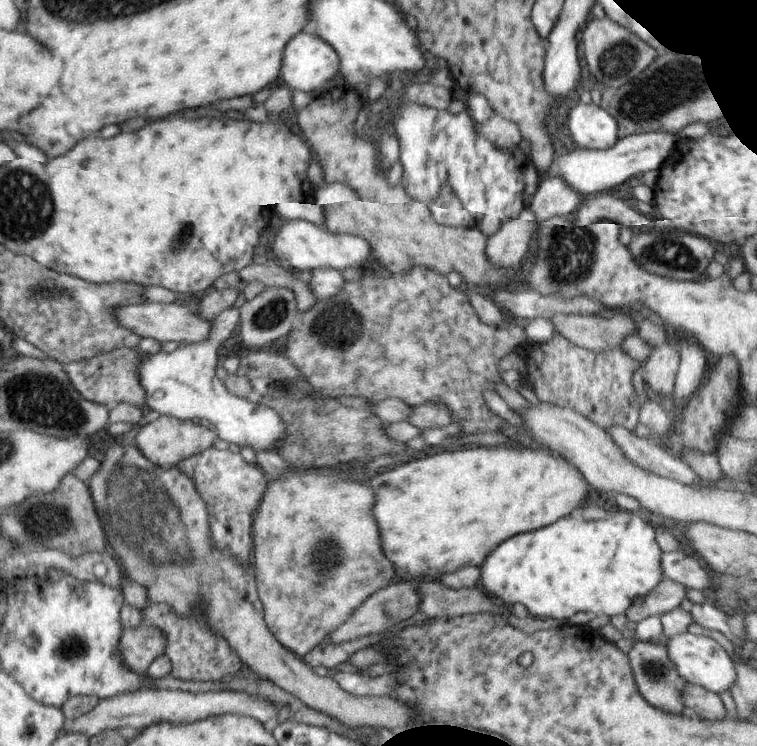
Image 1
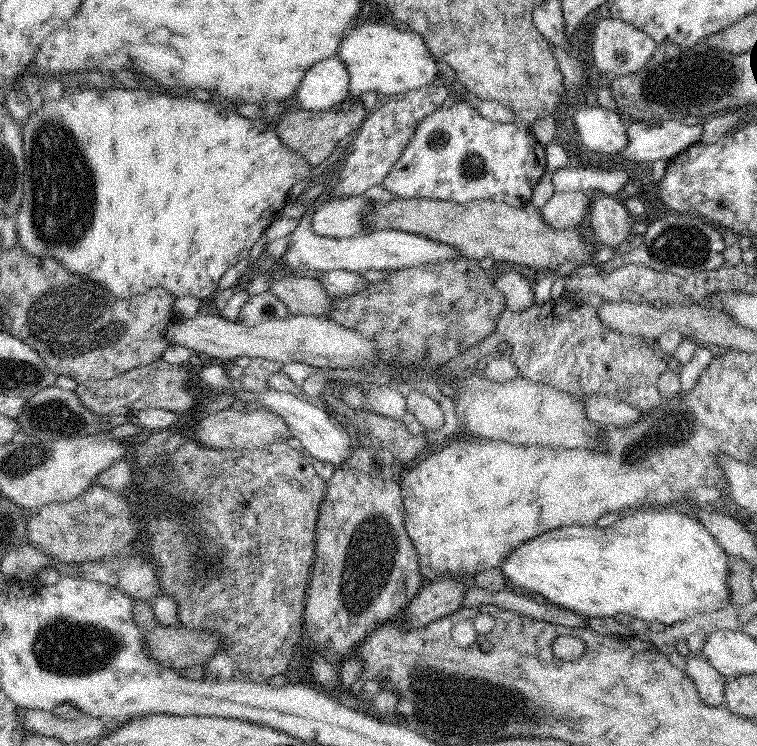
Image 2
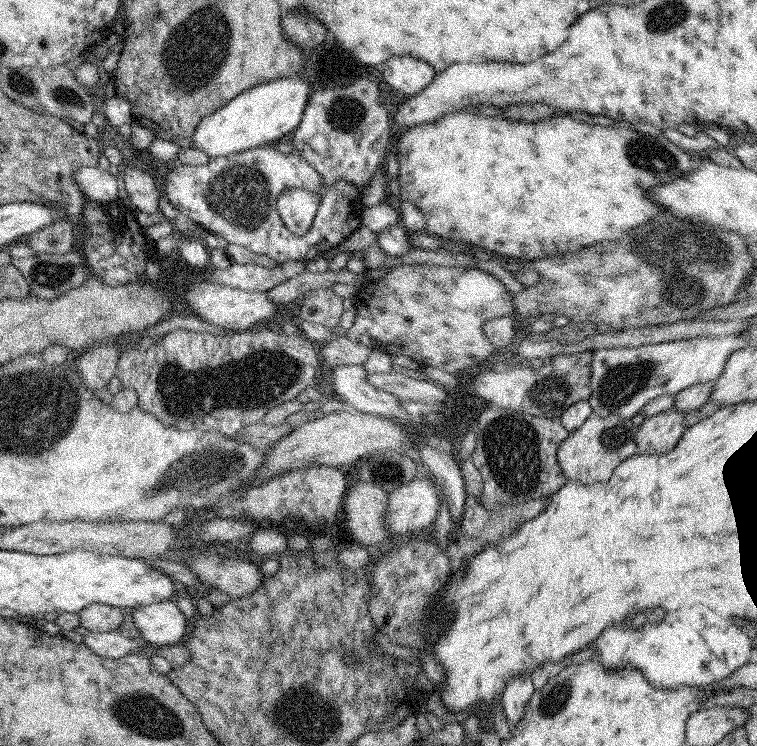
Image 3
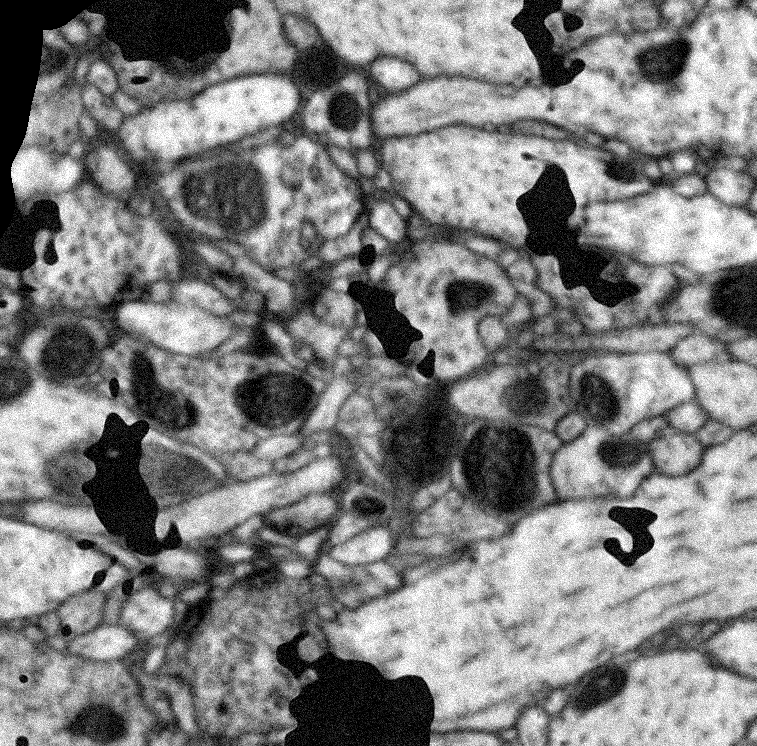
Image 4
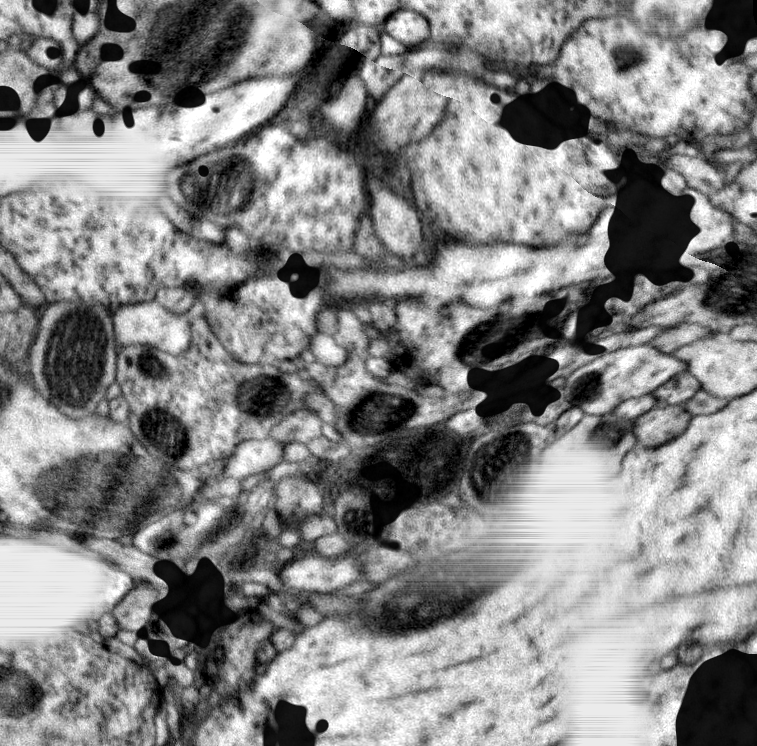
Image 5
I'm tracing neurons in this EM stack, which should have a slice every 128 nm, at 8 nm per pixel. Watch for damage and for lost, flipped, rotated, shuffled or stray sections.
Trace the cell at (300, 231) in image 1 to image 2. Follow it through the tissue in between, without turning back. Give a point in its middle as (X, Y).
(376, 250)

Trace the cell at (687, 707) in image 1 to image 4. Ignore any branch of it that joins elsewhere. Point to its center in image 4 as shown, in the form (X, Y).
(86, 613)

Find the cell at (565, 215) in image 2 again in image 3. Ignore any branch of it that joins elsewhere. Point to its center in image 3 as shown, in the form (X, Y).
(143, 190)

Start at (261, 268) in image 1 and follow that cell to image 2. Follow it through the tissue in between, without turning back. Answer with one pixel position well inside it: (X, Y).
(303, 300)

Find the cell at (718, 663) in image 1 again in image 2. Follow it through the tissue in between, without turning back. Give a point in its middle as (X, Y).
(728, 654)

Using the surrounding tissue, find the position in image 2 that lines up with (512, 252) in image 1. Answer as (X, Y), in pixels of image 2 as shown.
(545, 229)

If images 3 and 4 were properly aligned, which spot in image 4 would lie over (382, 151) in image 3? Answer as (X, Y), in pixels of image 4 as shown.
(386, 148)

